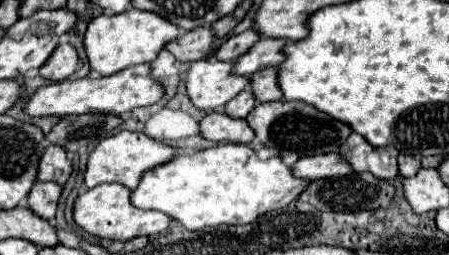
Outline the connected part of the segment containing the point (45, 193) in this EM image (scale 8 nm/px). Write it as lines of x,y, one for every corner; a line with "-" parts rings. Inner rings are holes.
35,183
27,195
27,207
43,217
43,219
53,219
57,211
57,201
61,195
61,187
55,183

